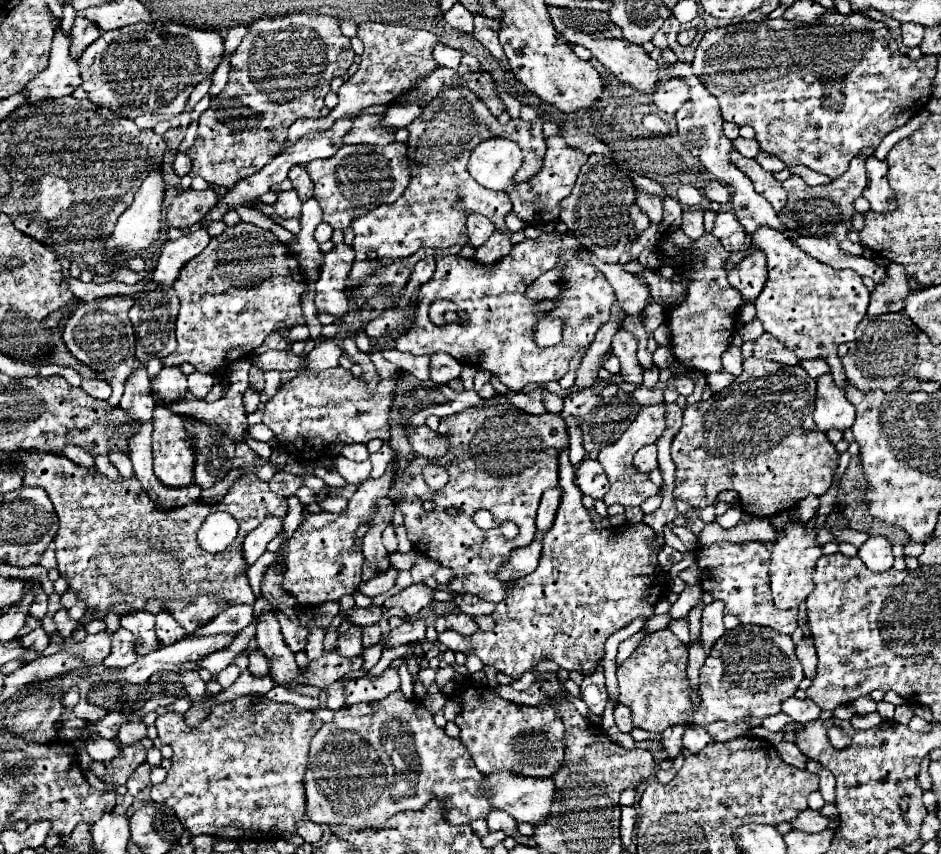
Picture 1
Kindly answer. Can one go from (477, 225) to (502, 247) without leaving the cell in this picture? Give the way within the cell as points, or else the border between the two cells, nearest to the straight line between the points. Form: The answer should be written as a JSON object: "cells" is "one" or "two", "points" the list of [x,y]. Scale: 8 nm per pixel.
{"cells":"two","points":[[476,249],[480,246],[483,246],[490,239],[490,236],[492,236],[492,234],[495,231]]}

